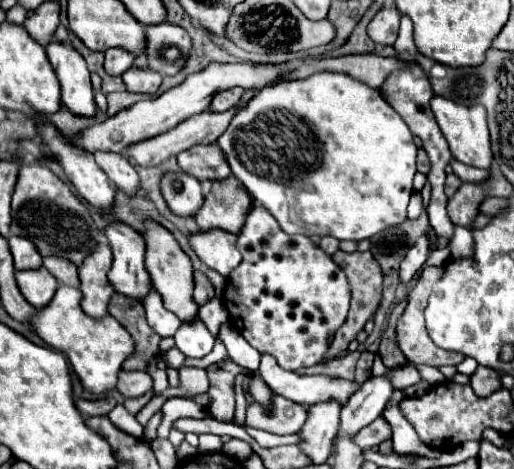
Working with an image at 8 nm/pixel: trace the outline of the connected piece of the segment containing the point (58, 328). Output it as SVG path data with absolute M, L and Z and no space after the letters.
M58 286L54 298L44 308L36 310L30 324L32 330L54 350L64 352L70 360L74 372L78 374L82 386L92 394L110 392L116 388L118 370L130 352L134 352L134 344L130 344L130 334L126 328L118 324L110 314L102 318L90 318L80 308L82 292L72 286Z

